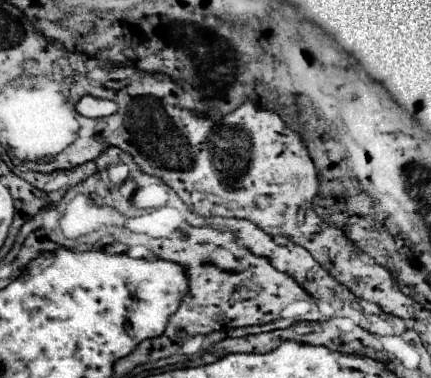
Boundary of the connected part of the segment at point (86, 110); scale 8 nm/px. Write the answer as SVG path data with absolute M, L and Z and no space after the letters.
M84 95L76 103L76 111L84 117L106 117L116 113L118 105L110 99L94 99L94 95Z

